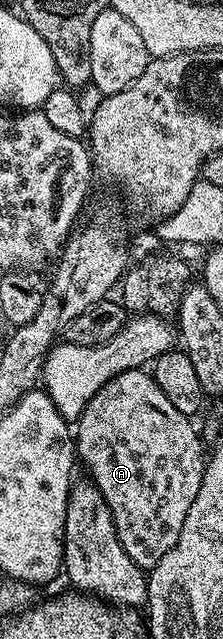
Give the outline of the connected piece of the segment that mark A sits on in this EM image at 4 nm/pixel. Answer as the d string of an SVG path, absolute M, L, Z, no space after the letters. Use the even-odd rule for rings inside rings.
M144 369L128 370L107 380L107 384L103 384L103 388L99 388L99 392L95 392L93 399L75 422L76 457L80 461L81 458L85 461L85 466L89 469L88 477L99 488L99 492L103 492L103 500L107 504L107 508L111 508L115 532L119 536L127 556L131 556L131 560L135 560L135 564L139 564L142 568L151 568L155 564L159 564L159 560L163 560L163 556L167 556L167 552L171 552L171 548L175 548L175 540L179 540L179 532L183 532L183 520L187 520L187 511L190 510L191 504L195 504L195 496L199 496L199 484L203 480L207 454L206 451L201 451L201 438L197 435L196 428L189 422L192 422L190 415L179 412L179 408L174 408L171 400L167 400L167 396L163 396L159 384L155 384L152 373L146 372Z

